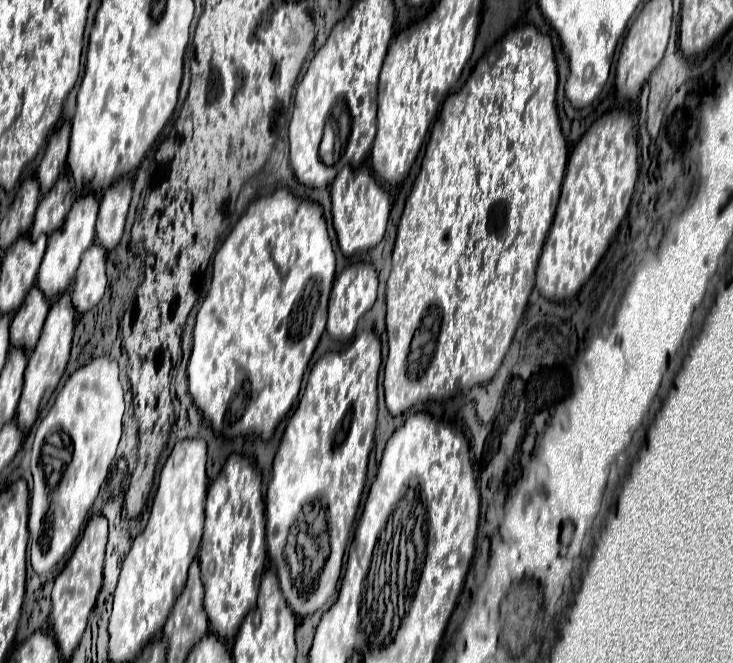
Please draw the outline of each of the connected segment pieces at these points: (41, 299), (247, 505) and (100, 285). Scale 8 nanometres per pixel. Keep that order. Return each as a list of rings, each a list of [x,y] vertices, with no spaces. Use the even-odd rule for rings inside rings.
[[[34,285],[32,293],[28,293],[28,297],[24,299],[24,305],[18,309],[18,313],[12,319],[10,343],[14,347],[24,347],[26,351],[32,351],[40,337],[48,309],[50,309],[48,299]]]
[[[230,455],[226,465],[222,467],[220,475],[210,483],[208,497],[206,497],[206,523],[204,523],[204,537],[202,537],[198,559],[200,577],[204,581],[204,609],[210,619],[212,631],[220,639],[234,639],[236,631],[256,603],[260,577],[264,573],[264,559],[266,559],[266,516],[265,501],[262,491],[262,479],[258,467],[250,463],[248,457]]]
[[[94,243],[84,253],[82,263],[76,271],[72,303],[78,313],[86,313],[100,303],[106,289],[104,269],[106,269],[106,249],[100,243]]]

